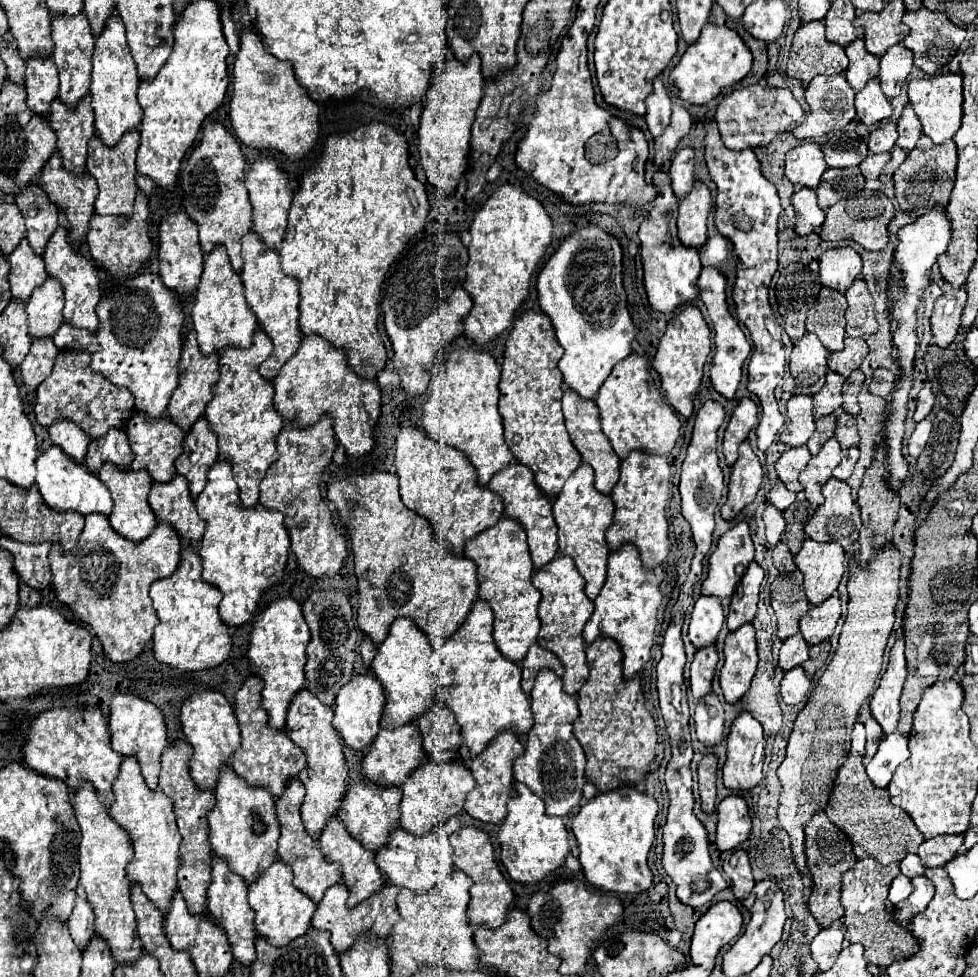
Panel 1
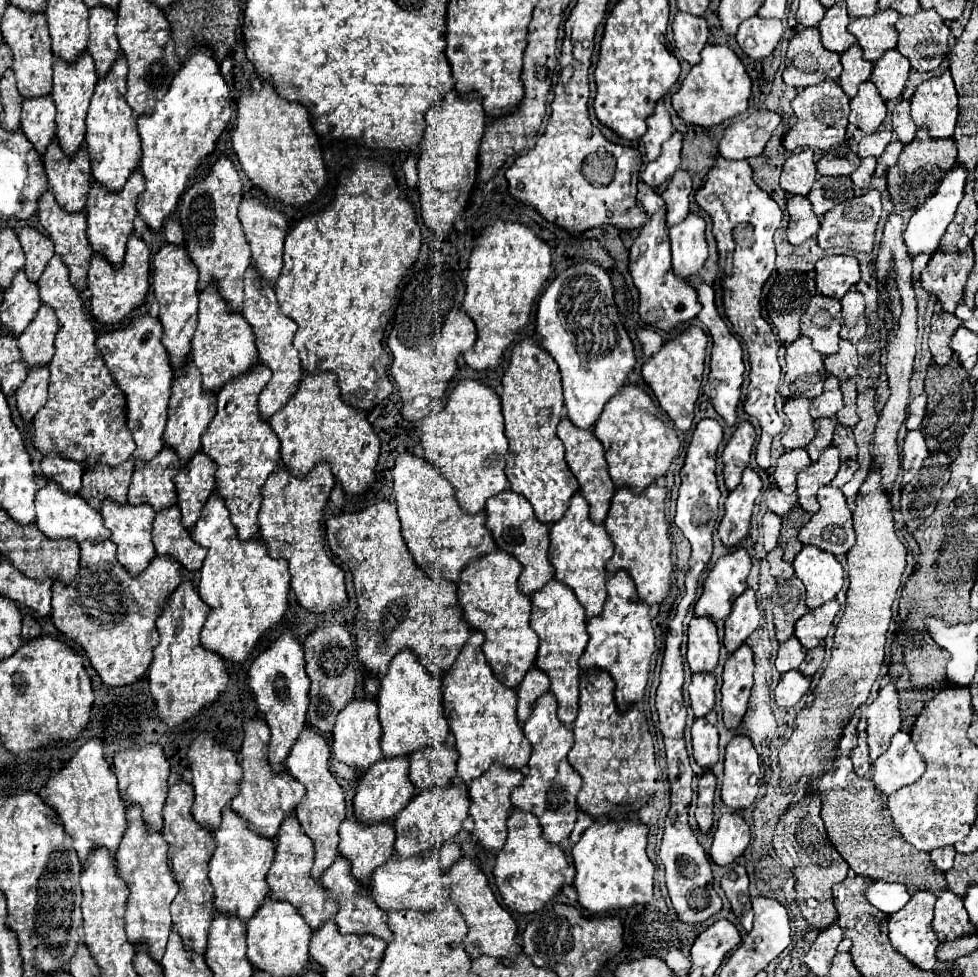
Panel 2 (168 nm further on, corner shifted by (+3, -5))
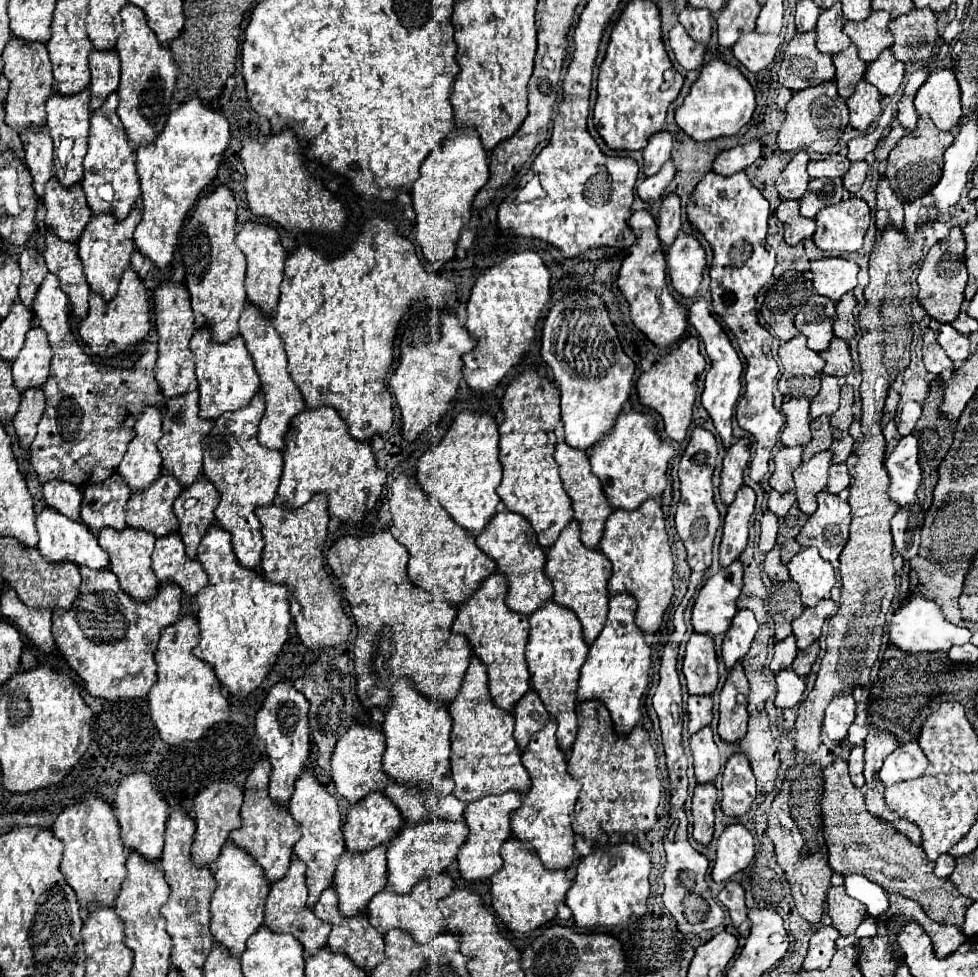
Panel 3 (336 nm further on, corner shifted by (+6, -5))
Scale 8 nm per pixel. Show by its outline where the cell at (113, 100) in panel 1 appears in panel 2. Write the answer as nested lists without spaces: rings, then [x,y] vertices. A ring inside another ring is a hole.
[[[120,54],[120,58],[114,62],[108,76],[98,80],[94,96],[90,100],[90,110],[86,116],[86,150],[92,162],[92,176],[108,192],[122,190],[122,184],[126,184],[132,172],[138,170],[140,158],[142,158],[136,118],[132,114],[132,108],[126,106],[126,100],[124,100],[126,74],[128,74],[128,64],[124,54]]]

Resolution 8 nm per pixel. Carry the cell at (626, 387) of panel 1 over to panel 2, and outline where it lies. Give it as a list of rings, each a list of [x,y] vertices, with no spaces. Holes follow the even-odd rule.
[[[626,384],[606,404],[598,424],[594,426],[594,436],[598,436],[604,446],[604,458],[614,486],[630,488],[634,494],[640,494],[652,482],[662,478],[680,448],[674,422],[644,390],[632,384]]]

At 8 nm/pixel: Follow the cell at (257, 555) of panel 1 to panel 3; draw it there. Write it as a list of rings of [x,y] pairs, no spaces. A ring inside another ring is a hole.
[[[211,524],[207,528],[207,532],[197,548],[197,560],[203,564],[205,572],[209,576],[209,584],[205,588],[201,588],[197,594],[197,604],[199,604],[197,620],[199,620],[201,634],[199,634],[199,644],[193,648],[193,654],[215,668],[215,674],[217,674],[221,686],[225,686],[231,694],[245,698],[267,676],[271,664],[277,660],[281,646],[285,644],[285,640],[289,636],[291,614],[289,614],[287,586],[273,584],[261,572],[239,564],[233,554],[231,534],[217,524]]]

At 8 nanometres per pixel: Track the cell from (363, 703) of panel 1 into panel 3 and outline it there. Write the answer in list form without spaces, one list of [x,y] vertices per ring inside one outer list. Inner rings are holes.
[[[353,724],[347,728],[347,732],[337,740],[335,752],[331,756],[331,778],[337,786],[337,792],[347,798],[351,804],[359,802],[363,796],[367,796],[373,790],[385,790],[389,784],[389,776],[381,768],[381,758],[385,750],[385,734],[381,728],[365,726],[365,724]]]

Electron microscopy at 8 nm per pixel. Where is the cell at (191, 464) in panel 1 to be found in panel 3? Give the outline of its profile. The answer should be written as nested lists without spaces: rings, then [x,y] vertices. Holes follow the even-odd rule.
[[[203,474],[177,496],[173,510],[179,520],[179,534],[187,548],[187,556],[195,558],[197,546],[207,530],[207,526],[215,520],[215,506],[219,504],[219,492]]]

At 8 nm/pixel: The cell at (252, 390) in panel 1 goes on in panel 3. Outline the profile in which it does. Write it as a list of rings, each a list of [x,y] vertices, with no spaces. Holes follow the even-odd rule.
[[[259,390],[245,408],[221,414],[215,420],[211,432],[203,438],[203,474],[215,484],[217,492],[221,494],[221,502],[215,508],[215,520],[221,524],[221,528],[231,532],[233,552],[237,560],[247,568],[255,568],[261,562],[263,550],[261,524],[255,516],[255,508],[273,502],[283,468],[281,452],[269,450],[257,440],[263,410],[265,400],[263,392]]]

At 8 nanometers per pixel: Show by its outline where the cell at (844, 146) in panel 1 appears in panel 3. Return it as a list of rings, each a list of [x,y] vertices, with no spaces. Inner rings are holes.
[[[829,154],[825,160],[811,160],[807,172],[811,178],[841,178],[849,170],[849,158],[841,154]]]

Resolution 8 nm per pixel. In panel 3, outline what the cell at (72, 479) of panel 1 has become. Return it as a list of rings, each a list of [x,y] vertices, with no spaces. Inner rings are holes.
[[[47,506],[37,514],[35,524],[37,524],[37,534],[39,534],[37,548],[45,560],[49,560],[49,562],[71,560],[71,562],[77,562],[79,566],[91,566],[91,568],[103,568],[109,564],[107,552],[99,546],[97,536],[81,520],[69,520],[67,516],[63,516],[55,508]]]

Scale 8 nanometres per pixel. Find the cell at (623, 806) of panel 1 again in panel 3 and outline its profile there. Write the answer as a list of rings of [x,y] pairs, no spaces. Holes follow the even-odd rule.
[[[631,842],[593,846],[589,856],[579,858],[577,876],[567,892],[565,904],[573,912],[573,920],[581,928],[625,926],[647,912],[651,860],[647,850]]]

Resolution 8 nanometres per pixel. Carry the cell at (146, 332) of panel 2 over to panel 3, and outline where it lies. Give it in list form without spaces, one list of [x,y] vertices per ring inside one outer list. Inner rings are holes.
[[[145,406],[133,426],[135,438],[131,440],[125,458],[117,472],[129,484],[133,492],[147,488],[161,472],[161,454],[157,440],[161,438],[161,410]]]

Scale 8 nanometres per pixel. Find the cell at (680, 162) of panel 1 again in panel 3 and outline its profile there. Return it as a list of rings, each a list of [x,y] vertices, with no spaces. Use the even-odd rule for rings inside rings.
[[[667,194],[659,210],[659,240],[669,246],[675,240],[675,234],[681,230],[681,200],[679,196]]]

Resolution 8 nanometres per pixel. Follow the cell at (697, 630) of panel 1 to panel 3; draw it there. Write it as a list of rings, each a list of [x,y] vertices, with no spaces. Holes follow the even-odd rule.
[[[693,632],[683,658],[683,674],[689,694],[711,694],[717,686],[717,654],[709,634]]]

